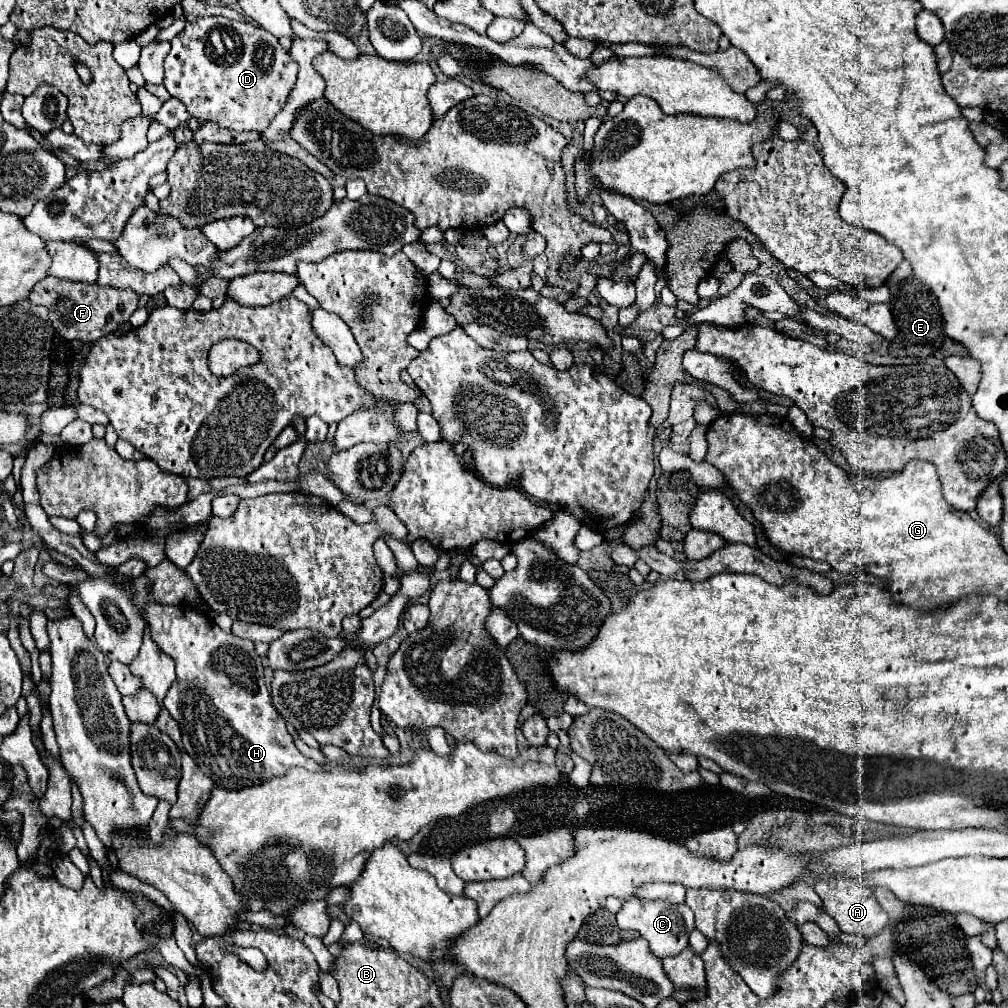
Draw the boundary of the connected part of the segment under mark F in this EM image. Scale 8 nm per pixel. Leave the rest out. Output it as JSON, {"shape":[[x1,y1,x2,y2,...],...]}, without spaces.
{"shape":[[46,276,40,280,32,290,28,300,32,304,46,306,48,320,52,322,52,328,56,334,64,340,82,340,82,342,96,342,100,336,114,332,120,324,128,322,130,314,138,308,140,296,134,290,120,290,120,288,110,288,110,286,98,286,98,284,88,284,88,282,68,282,60,278]]}

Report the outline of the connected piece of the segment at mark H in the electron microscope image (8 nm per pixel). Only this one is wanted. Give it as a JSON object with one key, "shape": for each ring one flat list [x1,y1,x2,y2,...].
{"shape":[[148,602,144,606,144,620,150,626,150,638,156,646,168,654,176,664,176,680,164,698,164,708,178,720,182,730,182,744,186,752,196,760,200,770,220,788,244,788,260,784,272,776,286,774,292,766,302,766,312,772,322,772,324,766,306,758,294,744,294,738,286,730,286,722,270,702,270,692,264,684,262,660,254,650,254,642,224,632,206,612,182,604,164,606]]}

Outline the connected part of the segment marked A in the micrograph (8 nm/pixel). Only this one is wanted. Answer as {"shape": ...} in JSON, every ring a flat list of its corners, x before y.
{"shape":[[836,878,836,880,828,880,828,882,816,882,812,888,822,898,824,910,836,920,838,928,846,934,858,934,862,938,874,938,888,924,888,914,884,912,884,908,876,900,874,892,856,880]]}

